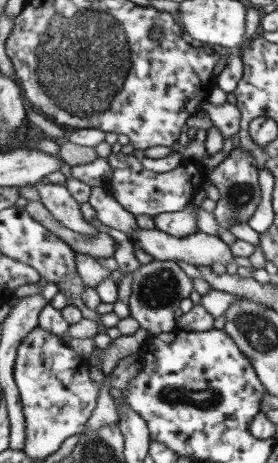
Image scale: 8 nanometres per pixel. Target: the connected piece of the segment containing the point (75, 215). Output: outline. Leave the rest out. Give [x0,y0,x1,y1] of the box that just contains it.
[37,183,98,240]

